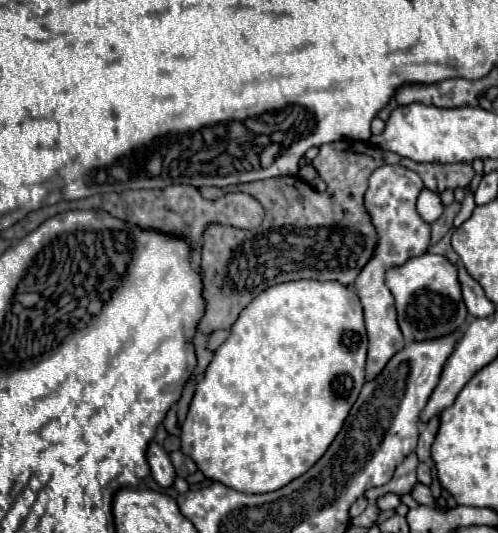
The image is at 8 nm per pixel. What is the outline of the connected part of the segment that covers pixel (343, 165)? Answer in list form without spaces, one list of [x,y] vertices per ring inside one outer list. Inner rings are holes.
[[[337,140],[331,144],[323,144],[319,148],[313,166],[317,168],[319,176],[325,180],[325,192],[315,192],[307,182],[299,180],[297,176],[277,176],[261,182],[239,184],[231,188],[201,188],[205,198],[219,198],[227,192],[247,192],[255,196],[265,208],[265,220],[255,230],[239,230],[231,226],[213,224],[207,228],[203,236],[203,254],[201,254],[201,282],[203,282],[203,300],[205,300],[205,314],[197,324],[197,330],[203,334],[211,334],[215,330],[227,330],[239,316],[239,312],[265,288],[289,280],[313,278],[313,280],[335,280],[343,286],[349,286],[361,268],[371,258],[377,246],[377,234],[371,224],[369,214],[363,208],[363,194],[367,182],[367,166],[381,166],[381,164],[401,164],[401,156],[393,152],[385,152],[381,148],[373,148],[369,142],[357,140]]]

